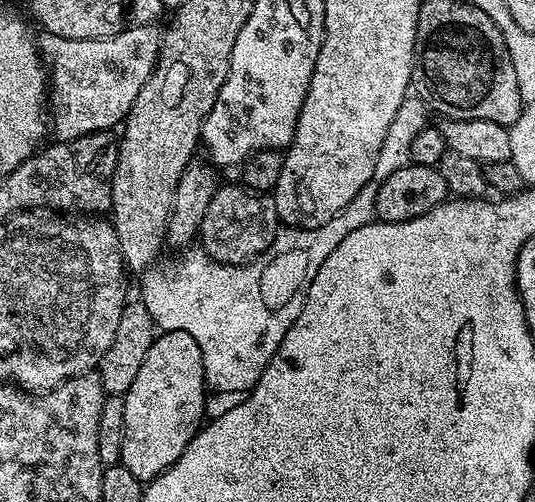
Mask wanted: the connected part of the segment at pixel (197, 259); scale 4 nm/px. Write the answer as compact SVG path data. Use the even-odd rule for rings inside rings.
M408 96L404 103L400 104L400 110L396 110L396 118L392 118L392 126L388 126L388 134L384 146L380 150L380 158L376 158L376 170L374 179L370 180L340 210L336 217L335 226L323 226L320 228L288 228L283 227L276 234L276 238L268 245L266 251L253 262L245 264L222 264L219 260L213 260L201 247L194 246L183 251L182 256L175 264L167 268L151 266L141 273L142 296L140 303L152 314L155 325L162 332L175 332L184 330L184 334L192 334L196 338L196 346L200 346L200 354L204 362L204 378L207 389L223 392L224 390L240 390L249 393L251 388L258 385L260 374L268 366L268 362L276 354L280 342L284 342L284 334L296 322L300 310L304 306L304 298L308 294L308 286L312 286L312 278L316 278L316 270L324 266L324 258L352 234L352 230L360 230L360 226L371 223L375 219L374 207L376 206L376 194L379 182L388 173L395 172L410 163L410 150L413 138L424 127L427 127L428 109L425 103L417 96Z

